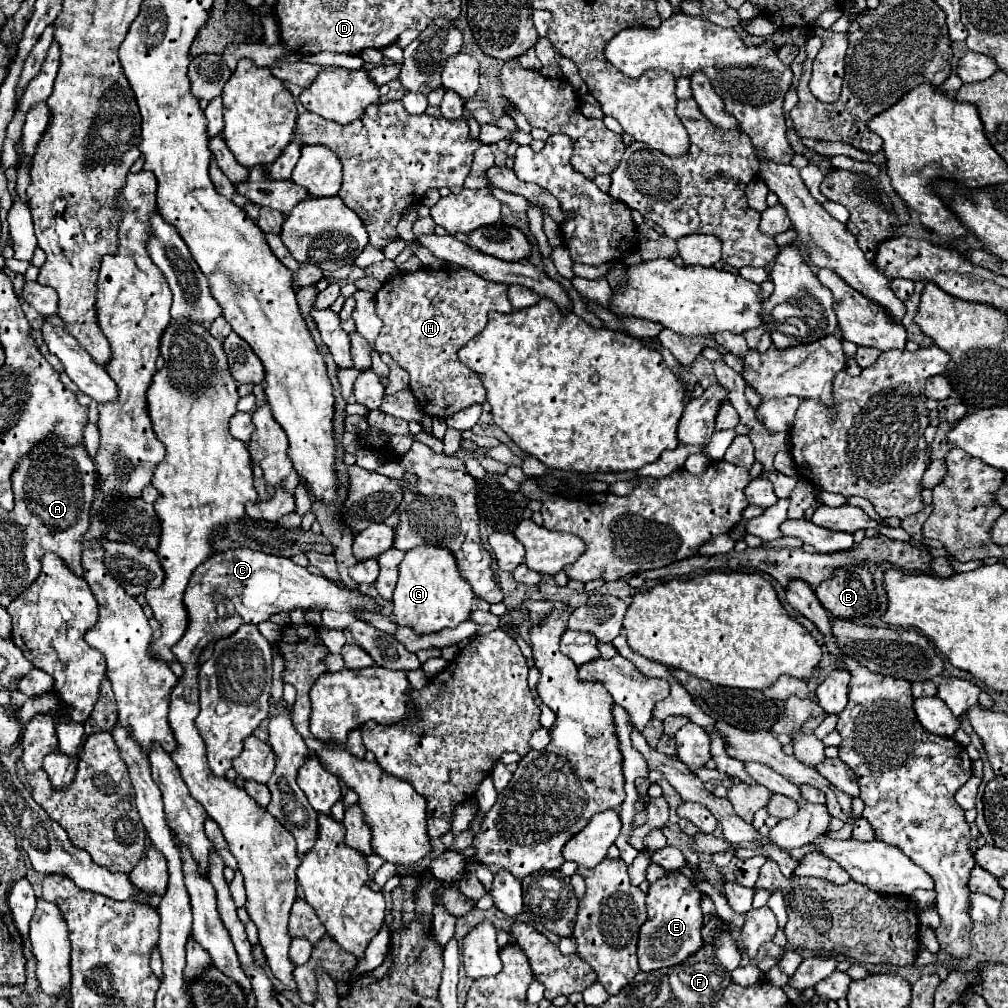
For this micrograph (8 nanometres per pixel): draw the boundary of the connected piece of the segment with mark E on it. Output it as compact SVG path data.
M668 872L664 878L658 878L656 882L650 884L646 896L646 922L640 928L640 940L638 940L638 966L642 972L676 966L688 956L692 956L698 950L698 946L702 946L704 940L700 930L704 926L704 914L700 910L700 900L702 900L702 890L698 888L698 884L680 872Z

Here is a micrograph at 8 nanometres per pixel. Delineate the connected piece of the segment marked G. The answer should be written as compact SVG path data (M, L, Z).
M418 546L406 552L400 564L398 584L394 588L394 622L398 626L408 626L416 634L432 634L444 628L456 628L466 622L472 612L474 592L470 584L462 582L454 556L448 550L436 546Z

